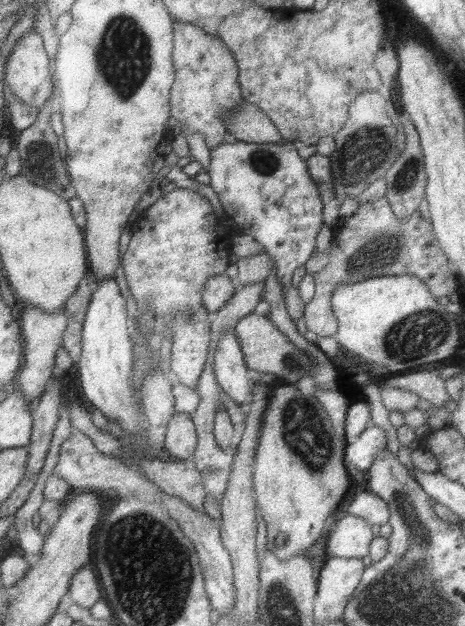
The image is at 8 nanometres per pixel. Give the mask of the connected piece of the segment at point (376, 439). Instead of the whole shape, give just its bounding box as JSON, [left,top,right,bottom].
[344,426,386,472]

